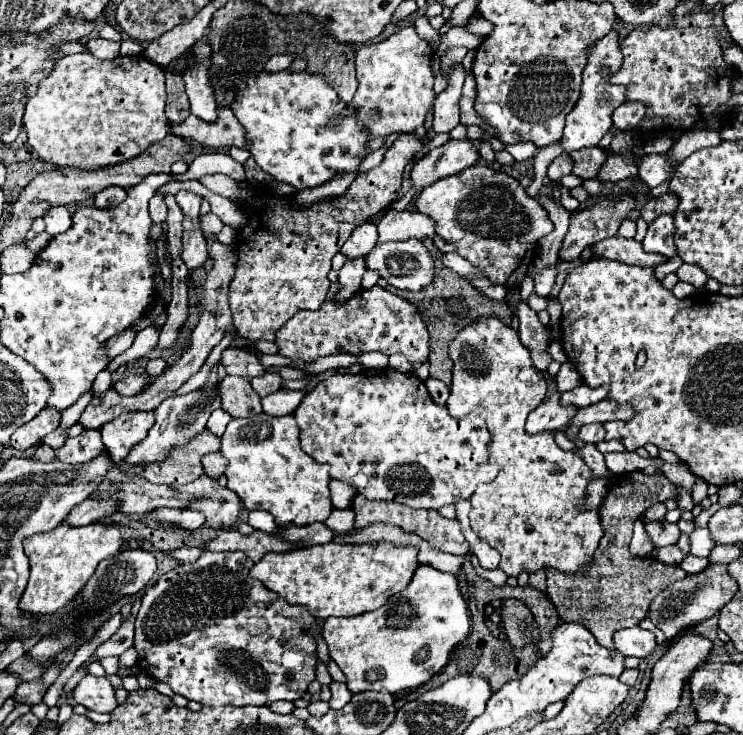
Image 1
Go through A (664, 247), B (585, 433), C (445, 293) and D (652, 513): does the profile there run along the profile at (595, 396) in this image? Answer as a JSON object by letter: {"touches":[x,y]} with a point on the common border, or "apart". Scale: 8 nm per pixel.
{"A":"apart","B":"apart","C":"apart","D":"apart"}

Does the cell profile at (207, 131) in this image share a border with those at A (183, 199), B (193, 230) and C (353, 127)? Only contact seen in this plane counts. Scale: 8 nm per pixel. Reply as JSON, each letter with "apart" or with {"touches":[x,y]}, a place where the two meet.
{"A":"apart","B":"apart","C":{"touches":[241,125]}}

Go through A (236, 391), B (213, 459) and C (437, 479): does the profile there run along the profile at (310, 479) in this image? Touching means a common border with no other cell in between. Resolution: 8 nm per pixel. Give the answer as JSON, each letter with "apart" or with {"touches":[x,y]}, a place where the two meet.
{"A":{"touches":[247,417]},"B":{"touches":[226,460]},"C":{"touches":[305,451]}}

